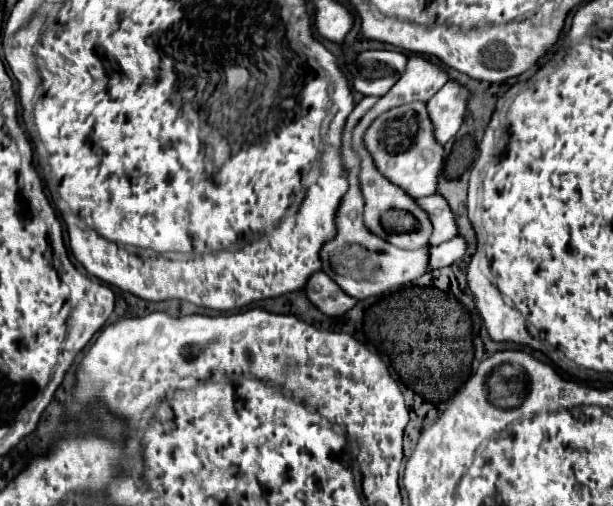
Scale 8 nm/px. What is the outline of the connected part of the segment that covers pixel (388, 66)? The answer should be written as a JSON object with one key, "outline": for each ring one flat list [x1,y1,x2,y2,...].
{"outline":[[368,50,356,56,352,88,362,96,384,96,402,76,408,58,396,50]]}

